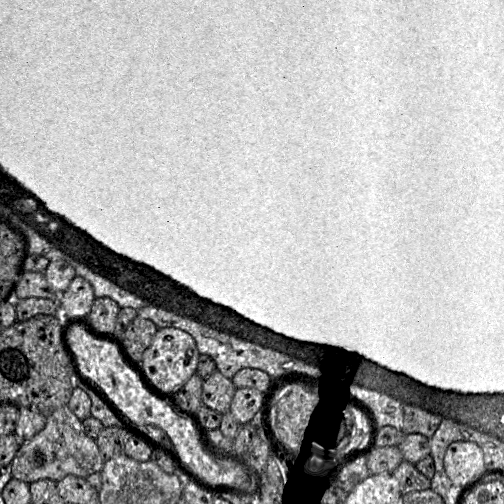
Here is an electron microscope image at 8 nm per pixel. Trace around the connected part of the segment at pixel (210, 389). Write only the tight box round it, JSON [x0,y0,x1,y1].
[202,371,236,414]

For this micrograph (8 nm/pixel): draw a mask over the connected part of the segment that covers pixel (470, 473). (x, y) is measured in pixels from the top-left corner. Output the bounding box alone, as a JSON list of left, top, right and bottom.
[444,442,488,485]

